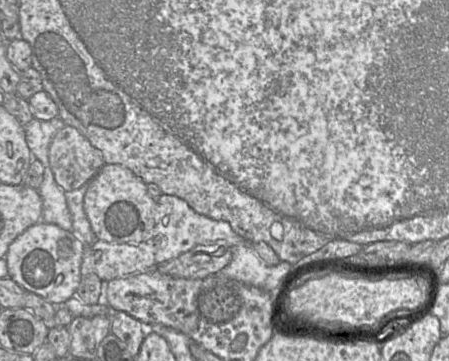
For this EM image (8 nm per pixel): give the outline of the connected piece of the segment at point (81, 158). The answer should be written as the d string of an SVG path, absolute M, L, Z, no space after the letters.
M70 125L54 136L48 158L55 181L64 192L88 185L105 164L102 153Z

